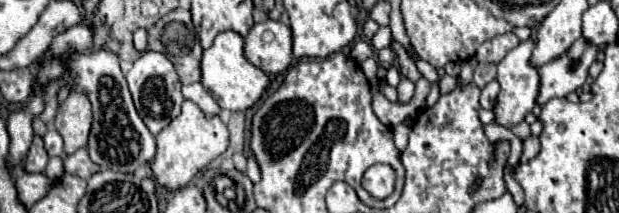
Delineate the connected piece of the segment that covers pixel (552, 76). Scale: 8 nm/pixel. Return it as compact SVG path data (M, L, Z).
M579 38L559 60L553 60L551 64L539 68L541 86L537 104L545 106L551 98L563 98L571 92L577 92L585 84L589 66L595 62L597 52L599 48Z

